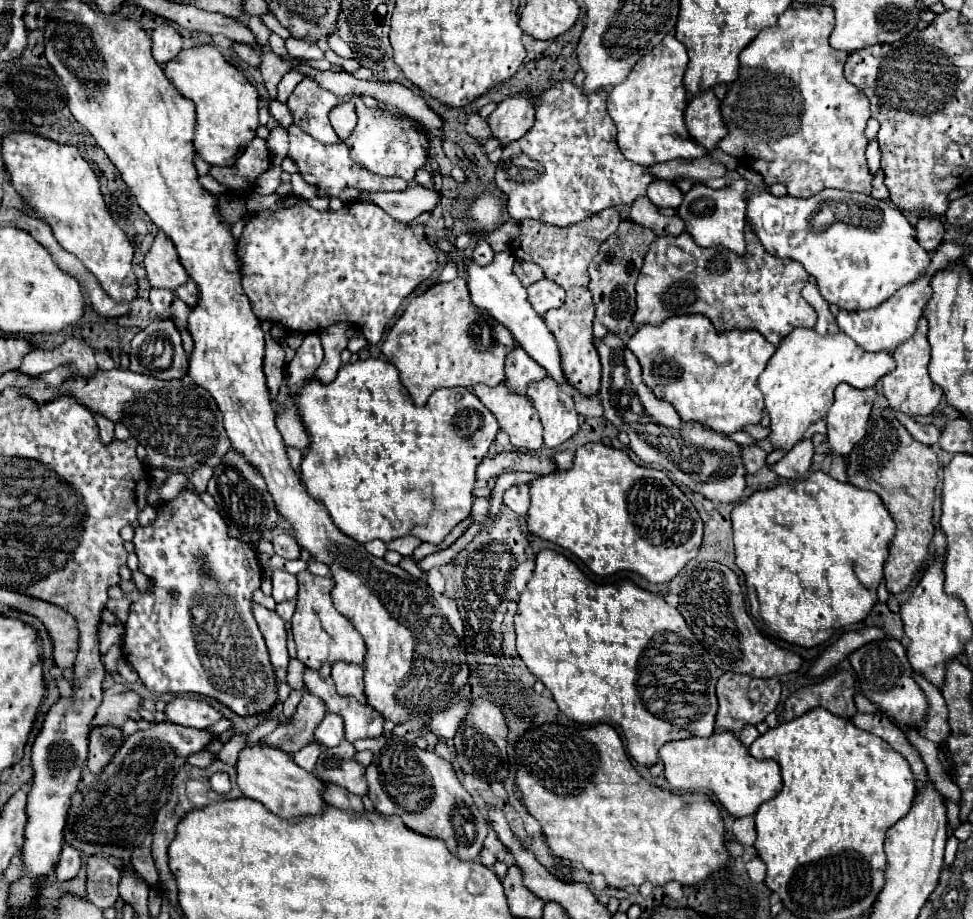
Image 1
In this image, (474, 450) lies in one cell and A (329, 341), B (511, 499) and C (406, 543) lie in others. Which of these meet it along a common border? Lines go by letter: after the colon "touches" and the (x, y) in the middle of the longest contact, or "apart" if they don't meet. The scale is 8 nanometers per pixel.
A: touches (329, 381)
B: apart
C: touches (406, 535)

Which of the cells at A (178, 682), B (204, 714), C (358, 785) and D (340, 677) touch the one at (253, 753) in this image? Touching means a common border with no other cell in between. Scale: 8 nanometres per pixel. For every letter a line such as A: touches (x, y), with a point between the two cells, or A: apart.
A: apart
B: apart
C: touches (318, 778)
D: apart

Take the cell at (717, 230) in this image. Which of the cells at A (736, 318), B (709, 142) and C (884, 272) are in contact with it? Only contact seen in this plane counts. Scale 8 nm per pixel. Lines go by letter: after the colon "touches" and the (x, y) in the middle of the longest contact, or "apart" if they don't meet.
A: touches (721, 244)
B: apart
C: touches (746, 207)

